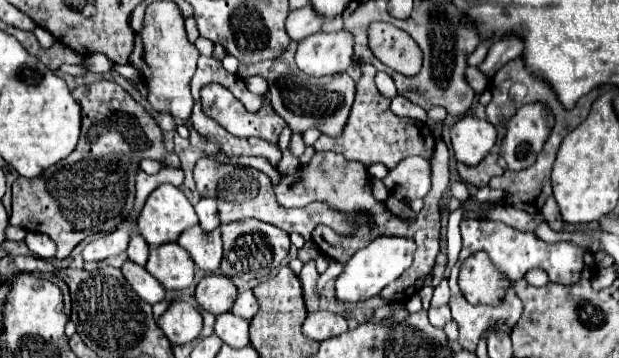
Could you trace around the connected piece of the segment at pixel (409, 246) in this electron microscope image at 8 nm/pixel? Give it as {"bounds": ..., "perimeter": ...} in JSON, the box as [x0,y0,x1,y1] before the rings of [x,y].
{"bounds":[336,237,414,303],"perimeter":[[[376,237],[370,245],[354,253],[344,271],[336,279],[336,297],[340,301],[356,303],[378,295],[386,285],[394,283],[414,261],[414,241],[406,237]]]}

